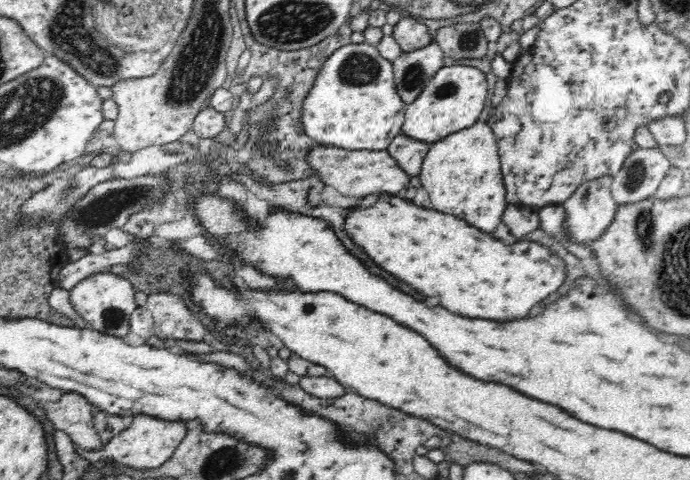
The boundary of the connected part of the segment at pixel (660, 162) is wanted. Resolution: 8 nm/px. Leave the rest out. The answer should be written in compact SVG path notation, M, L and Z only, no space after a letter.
M639 148L630 154L620 172L613 177L611 193L619 205L630 205L634 202L646 201L656 193L661 186L662 178L669 172L672 162L669 162L660 149Z

